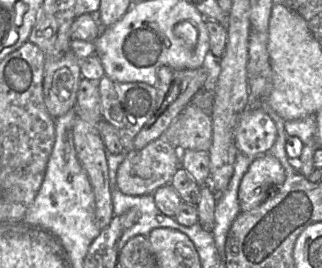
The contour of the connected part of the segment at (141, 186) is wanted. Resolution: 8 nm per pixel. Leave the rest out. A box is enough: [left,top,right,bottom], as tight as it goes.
[116,135,180,196]

